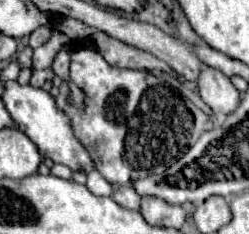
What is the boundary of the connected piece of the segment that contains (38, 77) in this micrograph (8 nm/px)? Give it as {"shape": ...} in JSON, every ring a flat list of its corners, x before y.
{"shape":[[47,68,47,70,33,70,33,76,31,76,31,80,29,80,29,84,31,86,37,86,37,88,41,88,47,80,53,80,53,70,51,68]]}

